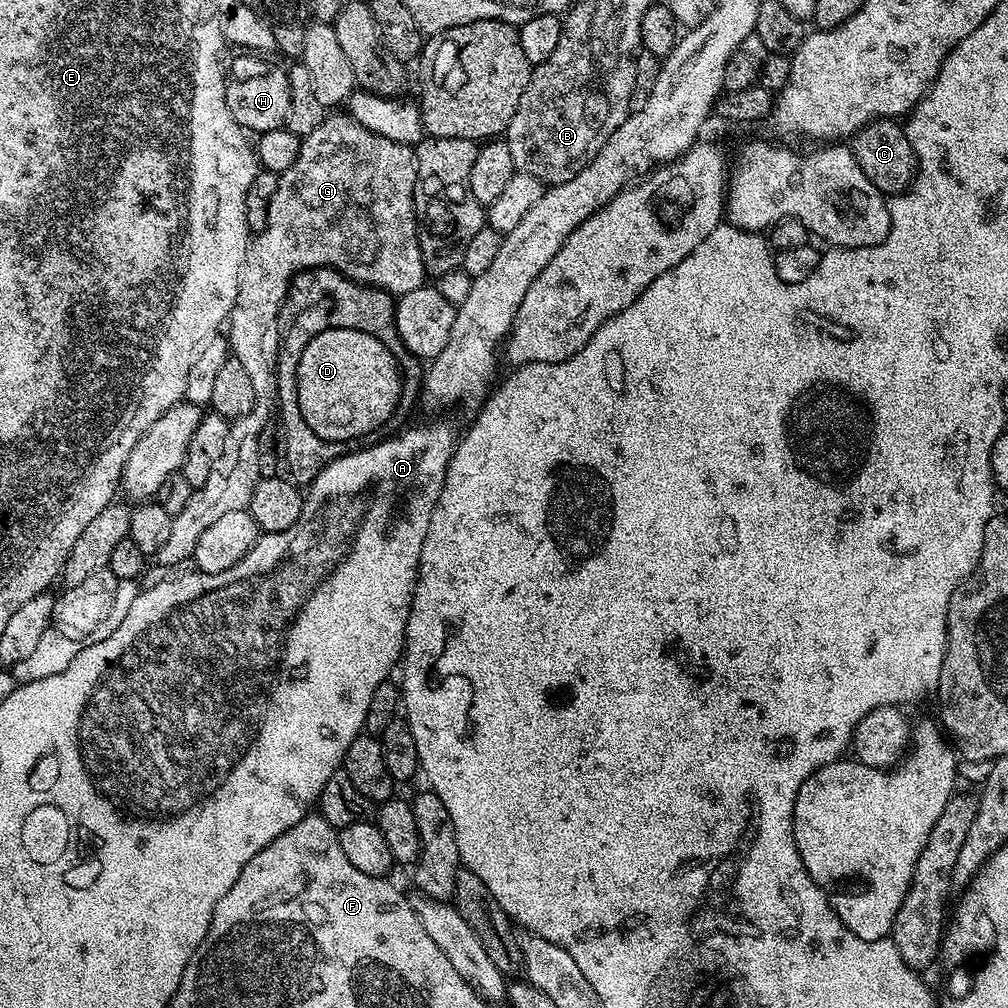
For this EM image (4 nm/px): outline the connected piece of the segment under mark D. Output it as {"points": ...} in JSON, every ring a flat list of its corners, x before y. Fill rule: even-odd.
{"points":[[323,329,317,339,309,345,304,360,301,360,301,404,304,404,304,414,308,417,308,423,322,436,352,436,375,427,391,412,392,405,399,404,400,388,401,371,397,358,386,345,378,342,378,338,362,334,362,330]]}

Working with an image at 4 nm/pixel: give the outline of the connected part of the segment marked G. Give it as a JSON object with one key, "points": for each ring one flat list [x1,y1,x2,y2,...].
{"points":[[340,114,329,115,318,126,318,130,314,130,309,136,301,139,298,158,294,158,294,166,290,166,290,170,279,173,280,181,278,182,278,190,274,190,274,198,270,198,266,226,251,237,248,249,246,250,246,262,242,262,242,274,238,282,238,298,234,302,232,313,229,314,226,321,226,335,231,355,238,362,242,362,242,367,246,369,246,374,250,374,250,383,254,386,254,406,250,410,250,414,231,421,224,457,218,461,214,470,210,470,210,478,206,478,206,483,190,494,190,502,186,502,186,506,182,506,180,513,173,516,170,535,166,538,162,550,156,552,154,557,155,563,175,566,175,564,182,563,183,560,185,562,191,561,194,554,194,546,198,546,198,538,202,538,202,533,212,523,218,522,218,518,222,518,225,514,230,514,230,510,247,509,250,498,256,489,256,484,262,478,262,471,260,472,260,444,256,439,259,438,260,431,267,426,268,419,271,416,273,419,274,409,278,404,276,398,276,359,280,353,280,342,282,339,280,327,278,326,278,318,280,317,280,307,288,293,288,286,292,283,292,277,297,272,304,271,305,268,334,268,343,276,347,276,349,280,355,280,358,284,369,284,372,288,381,288,383,292,390,292,396,298,410,294,410,290,418,290,425,287,426,273,424,263,422,262,420,234,416,222,416,207,414,206,414,186,416,185,415,147,410,144,403,144,402,142,394,142,390,138,384,138,382,134,374,134,374,130,366,130,366,126,362,126,357,120,352,119,347,114,336,115]]}

